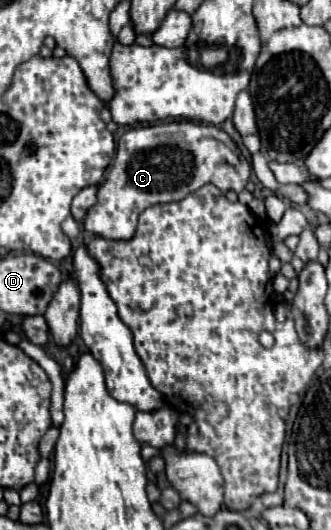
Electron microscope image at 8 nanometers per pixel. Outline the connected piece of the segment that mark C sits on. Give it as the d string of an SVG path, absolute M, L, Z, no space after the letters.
M192 120L138 126L120 136L116 156L98 186L96 204L84 218L84 228L110 240L128 240L134 236L138 216L146 206L180 202L204 184L214 184L222 192L242 192L248 178L250 162L240 154L232 138L214 124L210 124L210 134L208 124Z

